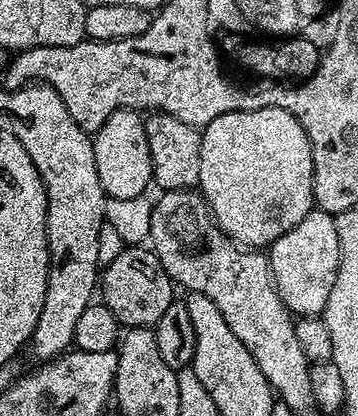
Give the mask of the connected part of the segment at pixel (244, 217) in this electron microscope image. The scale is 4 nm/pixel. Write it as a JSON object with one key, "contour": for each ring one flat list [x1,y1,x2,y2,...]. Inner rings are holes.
{"contour":[[264,107,220,115,220,119,212,119,212,123,205,125,201,134,197,188,231,241,242,247,269,247,315,208,312,147,304,127,287,109]]}

